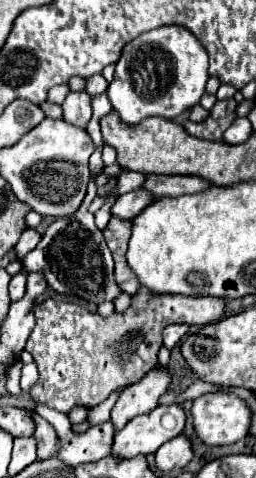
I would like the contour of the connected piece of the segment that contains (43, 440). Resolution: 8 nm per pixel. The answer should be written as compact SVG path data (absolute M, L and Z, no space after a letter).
M32 413L34 421L36 421L36 441L38 441L38 459L50 459L58 453L60 449L60 441L56 431L52 429L52 425L48 425L48 421L44 421L42 417L36 417L36 413Z

